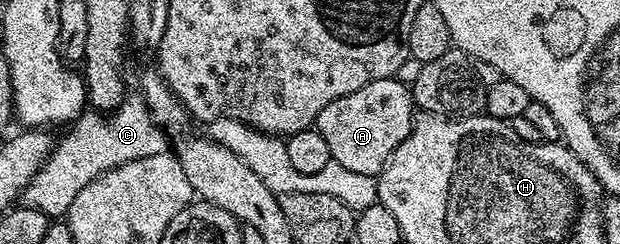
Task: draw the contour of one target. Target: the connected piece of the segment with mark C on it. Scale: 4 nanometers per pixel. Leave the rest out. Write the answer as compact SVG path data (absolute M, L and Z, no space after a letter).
M124 97L120 106L110 112L84 112L70 123L68 130L71 131L52 145L45 164L41 164L33 180L23 189L22 205L46 214L48 219L62 219L73 200L77 200L77 192L81 192L85 184L97 180L97 176L126 162L168 153L168 131L155 121L142 97L134 97Z

